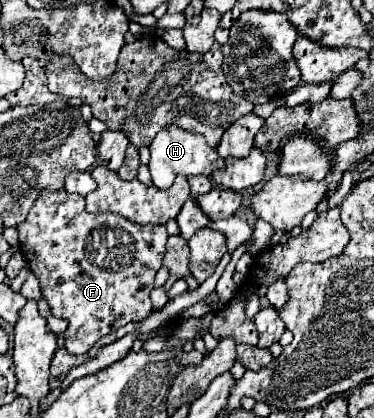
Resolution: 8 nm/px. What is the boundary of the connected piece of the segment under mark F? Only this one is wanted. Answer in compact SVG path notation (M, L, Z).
M44 190L34 202L28 218L18 226L18 234L24 258L38 276L42 296L48 300L52 314L68 322L66 350L70 354L86 354L102 336L128 322L140 322L152 312L150 292L154 288L154 276L160 270L164 258L164 246L168 238L166 226L138 226L112 212L90 214L86 212L84 198L80 194Z

